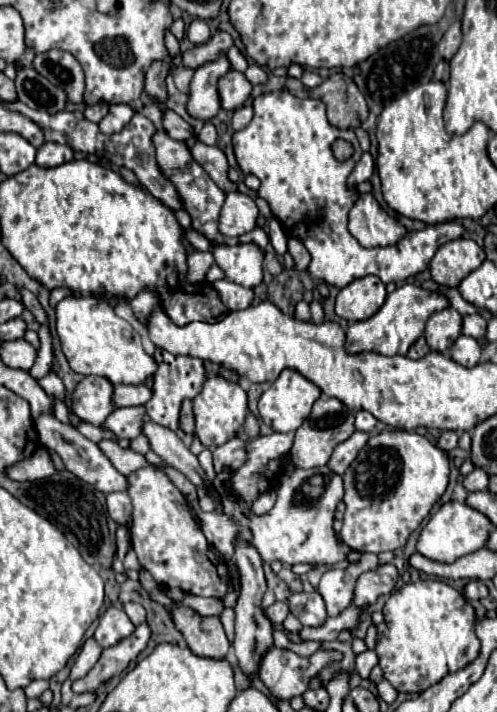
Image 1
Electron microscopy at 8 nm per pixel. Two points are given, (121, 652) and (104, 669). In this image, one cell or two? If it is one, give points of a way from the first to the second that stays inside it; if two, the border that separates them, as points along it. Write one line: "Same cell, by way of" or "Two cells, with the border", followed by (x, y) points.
Same cell, by way of (110, 660)

